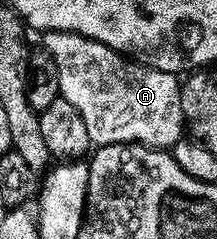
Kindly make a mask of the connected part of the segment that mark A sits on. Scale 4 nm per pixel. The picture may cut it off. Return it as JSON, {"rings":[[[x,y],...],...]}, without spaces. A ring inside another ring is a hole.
{"rings":[[[48,30],[42,38],[42,49],[49,51],[57,64],[60,95],[81,112],[89,140],[96,147],[133,142],[170,148],[184,137],[181,82],[172,71],[144,66],[97,40],[73,32]]]}

